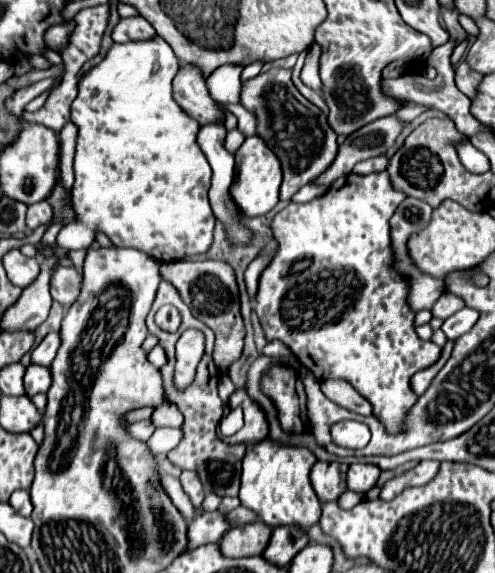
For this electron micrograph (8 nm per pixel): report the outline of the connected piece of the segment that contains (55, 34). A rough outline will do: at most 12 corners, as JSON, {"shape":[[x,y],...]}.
{"shape":[[69,20],[63,26],[53,26],[45,34],[47,44],[57,50],[67,42],[67,34],[75,28]]}

